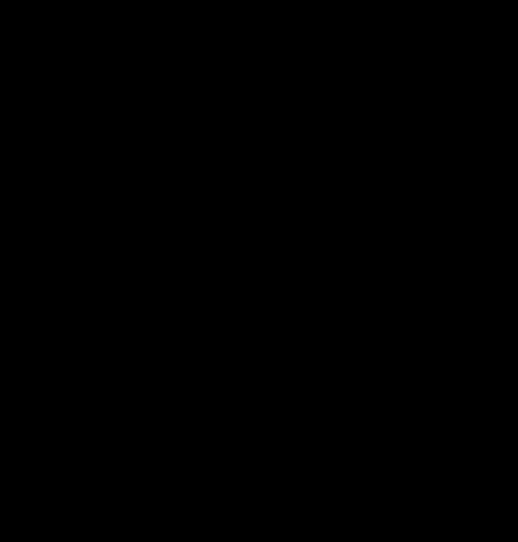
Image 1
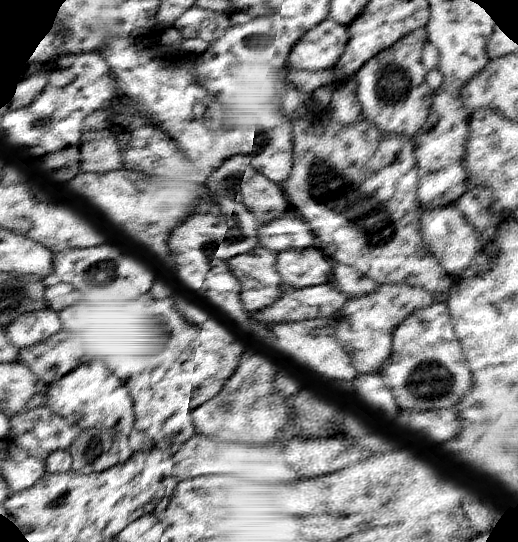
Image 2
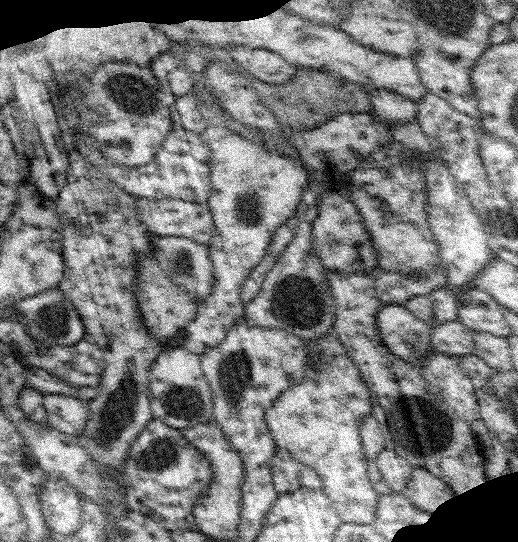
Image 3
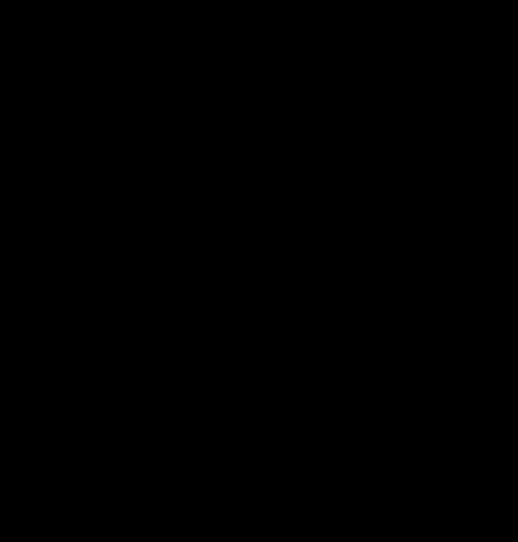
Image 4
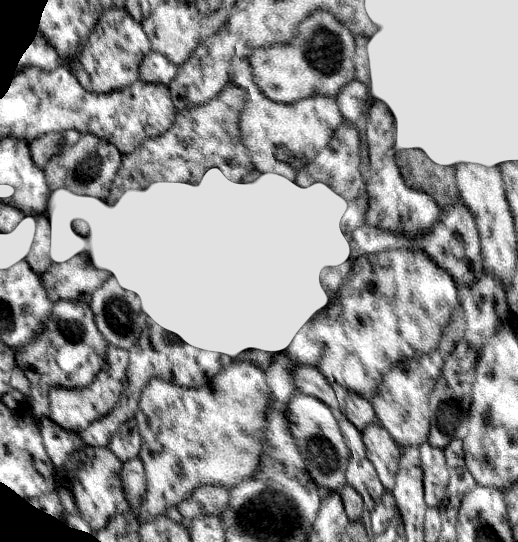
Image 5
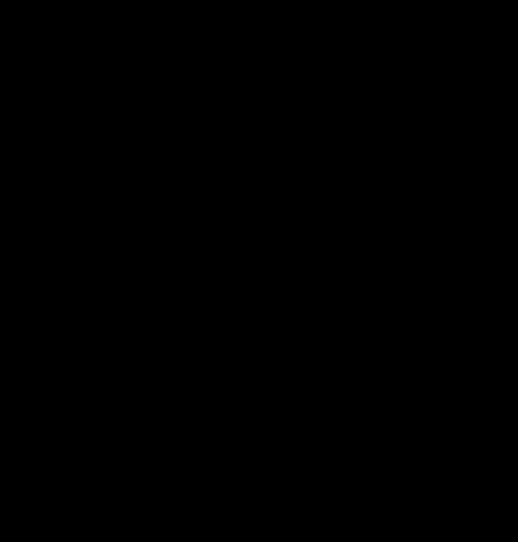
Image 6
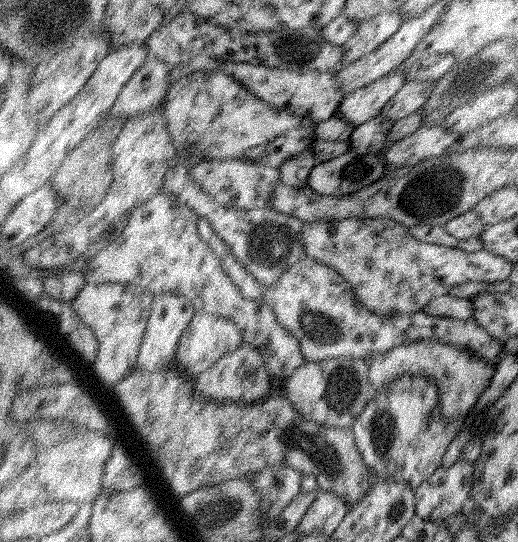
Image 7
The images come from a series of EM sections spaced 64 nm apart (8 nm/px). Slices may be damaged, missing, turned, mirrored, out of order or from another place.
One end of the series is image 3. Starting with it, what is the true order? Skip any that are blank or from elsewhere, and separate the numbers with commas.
3, 7, 5, 2

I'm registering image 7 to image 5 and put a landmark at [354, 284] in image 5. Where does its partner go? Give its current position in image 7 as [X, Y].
[220, 153]

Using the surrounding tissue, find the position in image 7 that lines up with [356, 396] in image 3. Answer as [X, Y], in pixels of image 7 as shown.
[379, 232]

